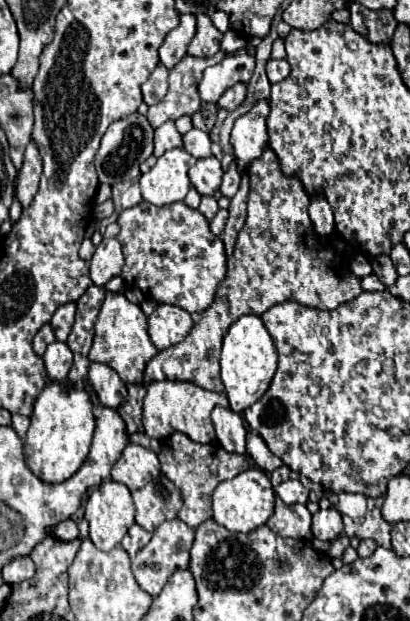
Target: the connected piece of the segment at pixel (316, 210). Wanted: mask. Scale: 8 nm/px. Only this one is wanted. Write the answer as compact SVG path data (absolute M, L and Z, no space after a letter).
M316 195L310 199L310 219L314 225L314 233L320 237L330 237L334 233L334 213L328 205L328 201L324 199L324 195Z

